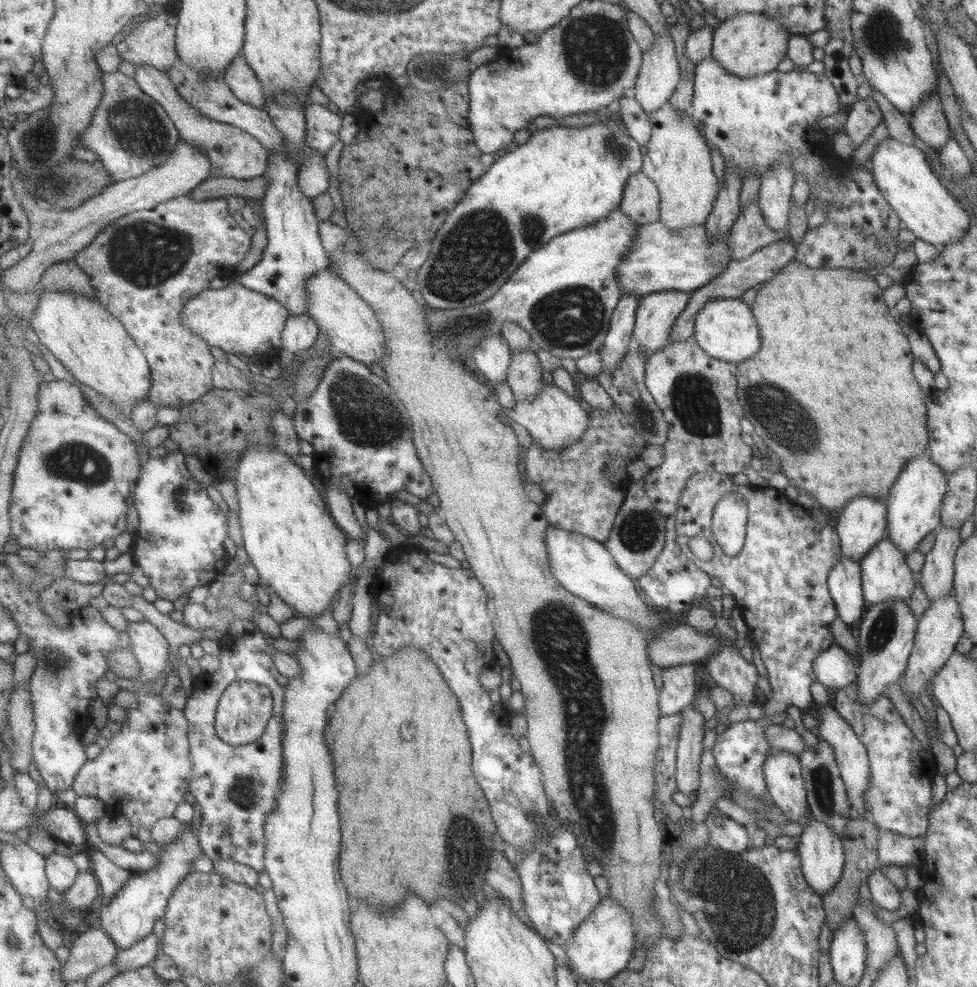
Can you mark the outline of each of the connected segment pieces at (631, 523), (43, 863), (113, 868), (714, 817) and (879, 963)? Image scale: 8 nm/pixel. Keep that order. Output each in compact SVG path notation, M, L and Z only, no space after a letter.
M641 482L628 486L626 499L615 518L611 536L602 543L614 554L618 566L632 579L637 580L652 569L666 540L666 521L646 495Z
M8 844L2 850L3 866L16 888L37 902L48 898L53 887L47 871L48 857L36 852L30 844Z
M91 848L90 855L94 862L93 871L96 872L102 886L102 896L116 898L135 875L130 870L113 864L107 854L101 850Z
M715 809L704 822L708 827L711 846L732 853L749 850L750 840L744 825L728 818L726 814Z
M859 898L857 906L853 909L852 918L860 925L864 939L866 939L866 969L880 971L888 965L888 961L899 954L898 940L896 939L896 930L891 924L884 924L877 920L872 914L867 902Z

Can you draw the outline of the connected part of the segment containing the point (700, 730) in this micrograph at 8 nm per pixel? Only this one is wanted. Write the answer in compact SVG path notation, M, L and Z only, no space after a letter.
M694 703L684 707L680 713L684 719L682 719L682 731L680 731L680 742L677 750L675 778L679 792L690 794L699 790L705 718Z

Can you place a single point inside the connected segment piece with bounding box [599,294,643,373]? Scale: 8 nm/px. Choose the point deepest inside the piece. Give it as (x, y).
(618, 343)

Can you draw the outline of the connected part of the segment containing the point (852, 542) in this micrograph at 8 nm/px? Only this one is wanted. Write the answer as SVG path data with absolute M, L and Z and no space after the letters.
M856 496L844 505L836 524L842 557L860 562L870 549L886 537L886 499Z

